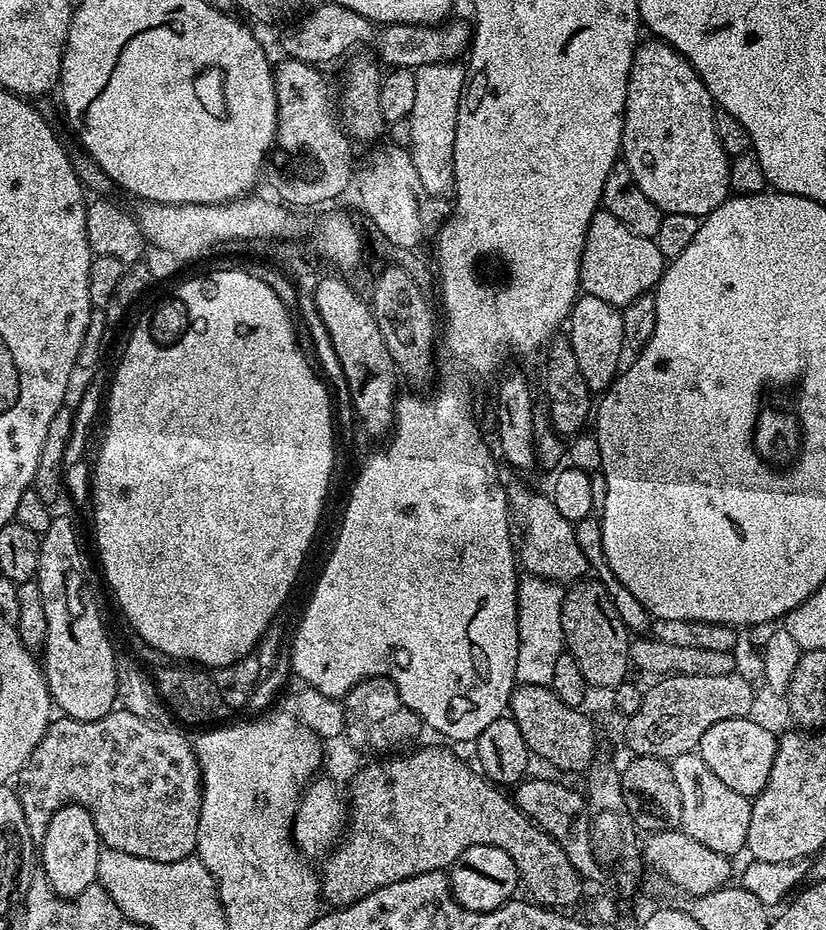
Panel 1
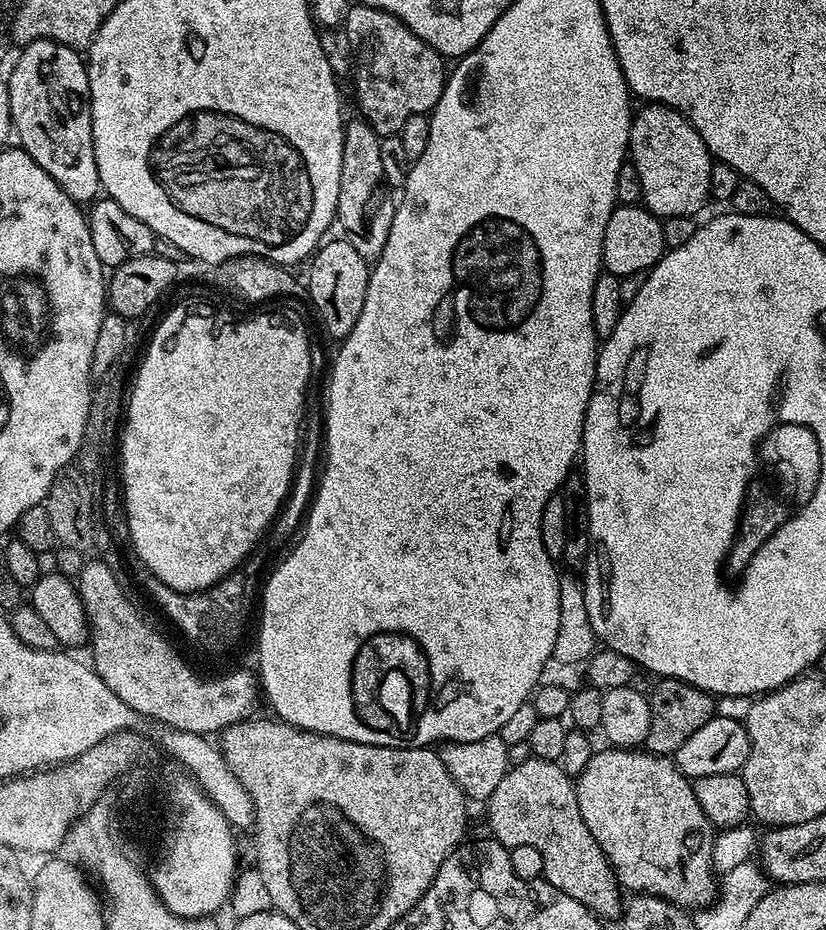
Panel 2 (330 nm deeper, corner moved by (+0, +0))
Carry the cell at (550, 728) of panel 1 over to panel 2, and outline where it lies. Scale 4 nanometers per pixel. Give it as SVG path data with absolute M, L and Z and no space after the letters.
M608 746L605 749L605 752L593 751L590 762L586 762L586 770L582 770L582 774L575 777L574 783L578 794L578 810L582 810L582 822L586 822L590 834L594 834L594 842L598 842L598 846L602 846L606 858L612 863L612 869L621 889L628 891L629 888L629 893L632 894L657 896L685 910L699 910L711 904L718 895L718 876L712 868L715 835L710 818L706 818L706 814L702 814L702 806L698 806L698 798L692 789L693 781L681 772L680 767L676 765L675 759L666 756L655 756L653 752L637 750L635 747L618 748Z

